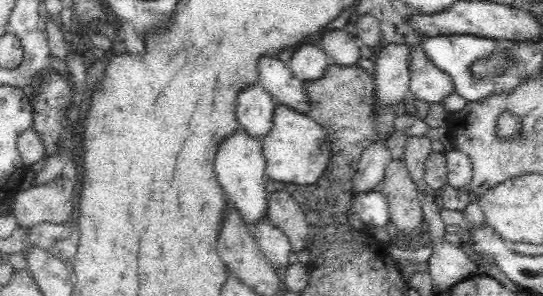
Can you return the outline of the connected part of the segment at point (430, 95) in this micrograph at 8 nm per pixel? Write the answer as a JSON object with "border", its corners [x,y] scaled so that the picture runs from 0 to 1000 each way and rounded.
{"border":[[[775,152],[759,155],[751,193],[755,321],[788,351],[810,348],[838,314],[834,270],[792,206]]]}

